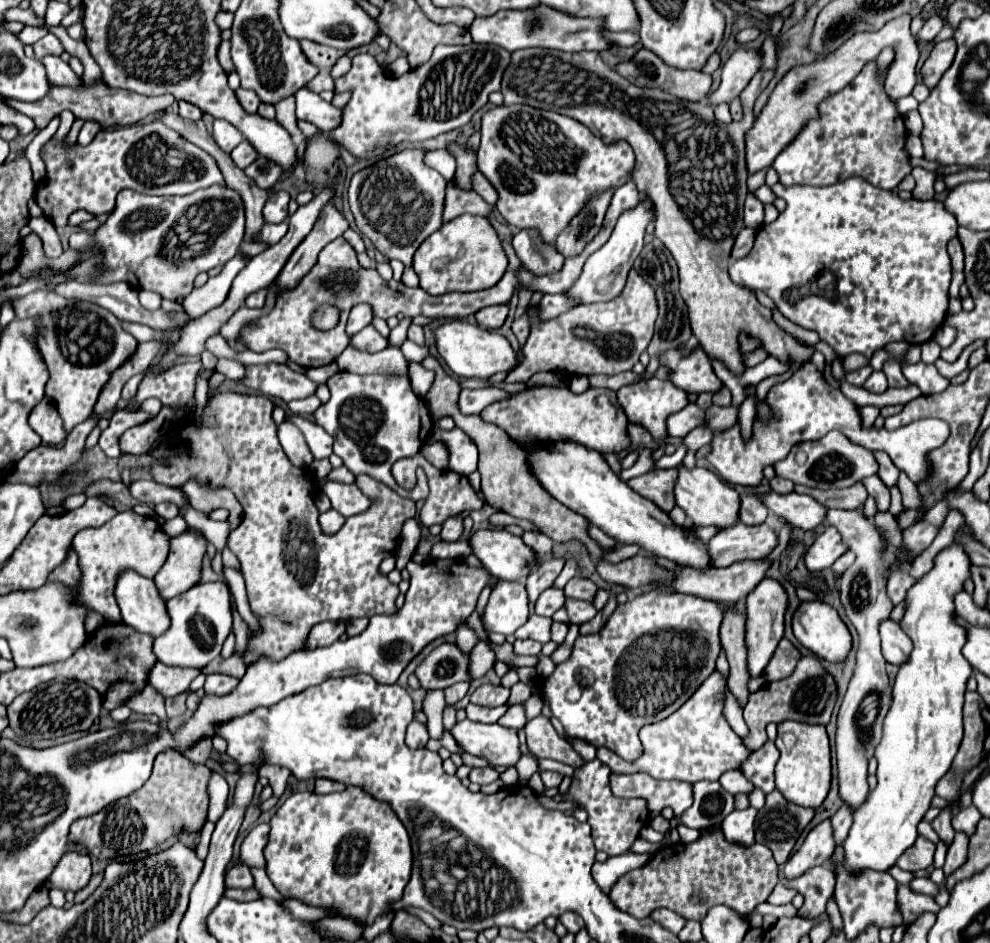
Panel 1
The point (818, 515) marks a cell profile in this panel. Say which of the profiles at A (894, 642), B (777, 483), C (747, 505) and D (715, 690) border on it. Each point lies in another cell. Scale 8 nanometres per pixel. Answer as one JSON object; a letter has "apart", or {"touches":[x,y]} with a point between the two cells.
{"A":"apart","B":{"touches":[781,493]},"C":{"touches":[764,505]},"D":"apart"}

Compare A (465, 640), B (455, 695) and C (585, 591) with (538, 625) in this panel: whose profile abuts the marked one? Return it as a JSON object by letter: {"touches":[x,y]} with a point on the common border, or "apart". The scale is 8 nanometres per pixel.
{"A":"apart","B":"apart","C":"apart"}

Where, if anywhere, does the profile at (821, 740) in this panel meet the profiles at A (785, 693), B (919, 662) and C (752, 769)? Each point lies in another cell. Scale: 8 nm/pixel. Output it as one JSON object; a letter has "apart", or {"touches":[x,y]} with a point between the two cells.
{"A":{"touches":[802,721]},"B":"apart","C":{"touches":[776,763]}}

